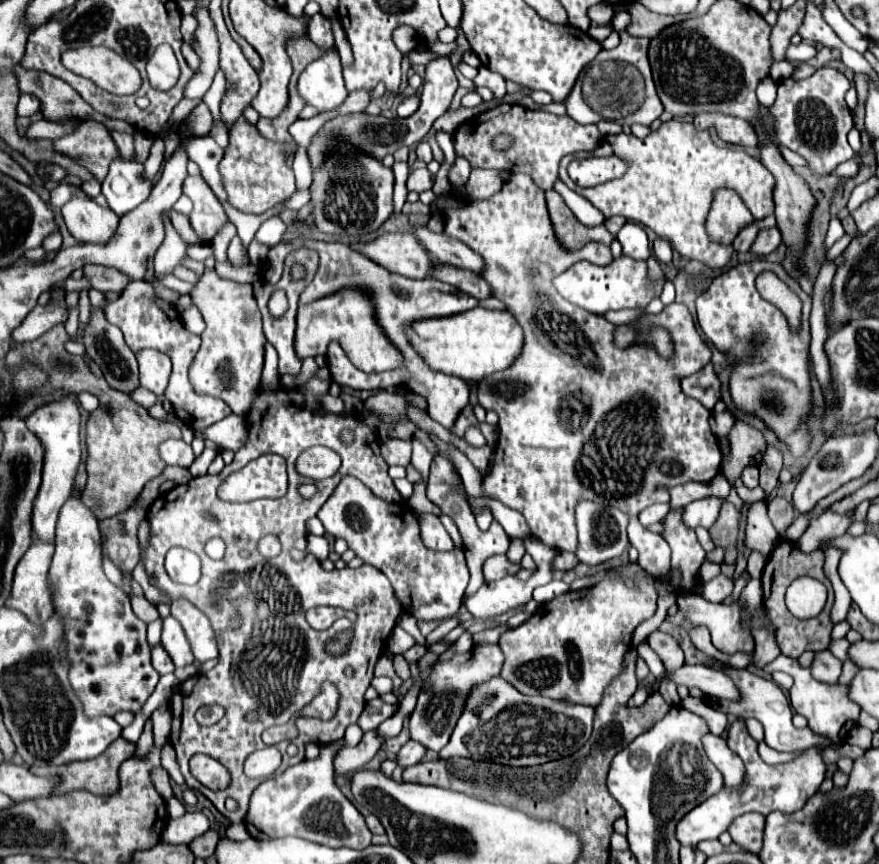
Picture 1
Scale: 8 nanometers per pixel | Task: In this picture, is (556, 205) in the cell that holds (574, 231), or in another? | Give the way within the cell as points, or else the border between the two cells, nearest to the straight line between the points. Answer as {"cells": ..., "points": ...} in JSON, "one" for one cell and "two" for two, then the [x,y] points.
{"cells":"one","points":[[568,218]]}

